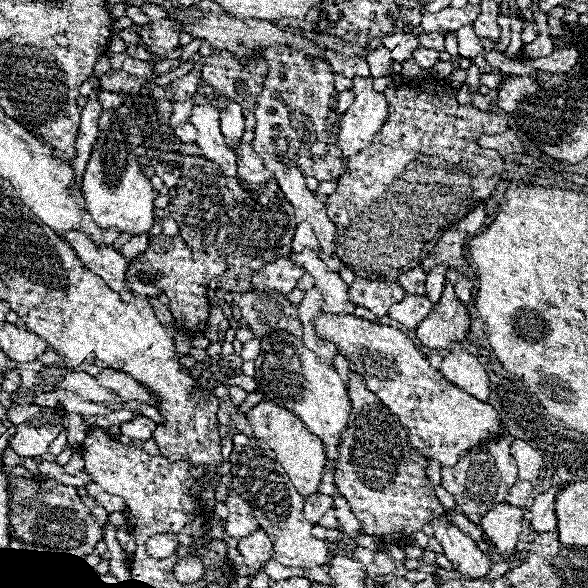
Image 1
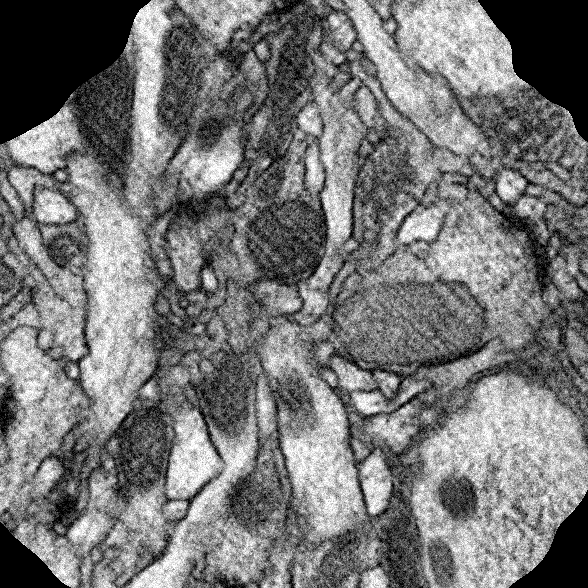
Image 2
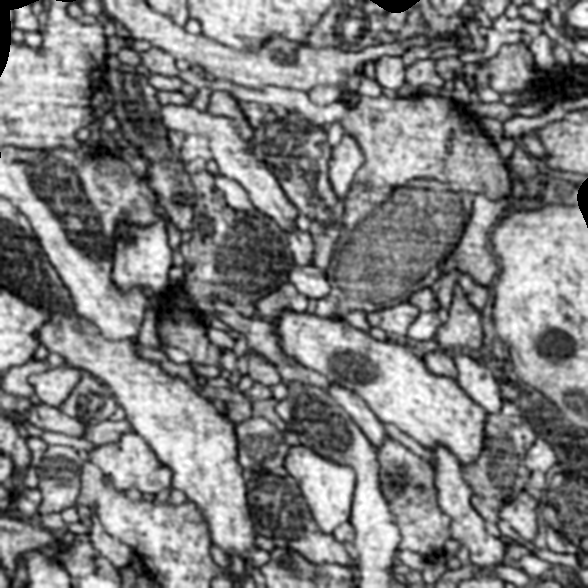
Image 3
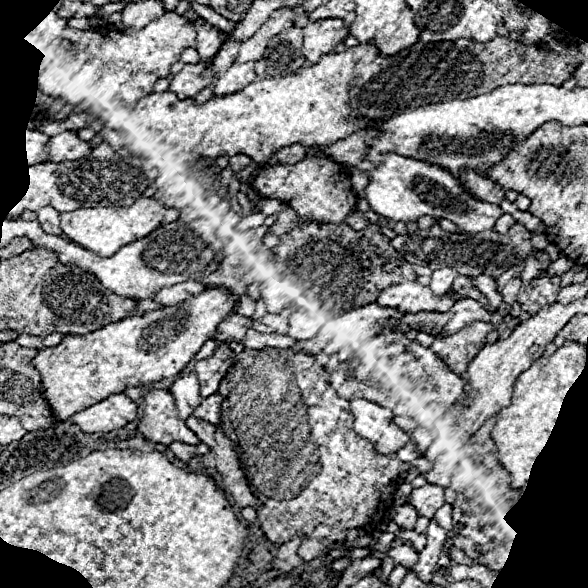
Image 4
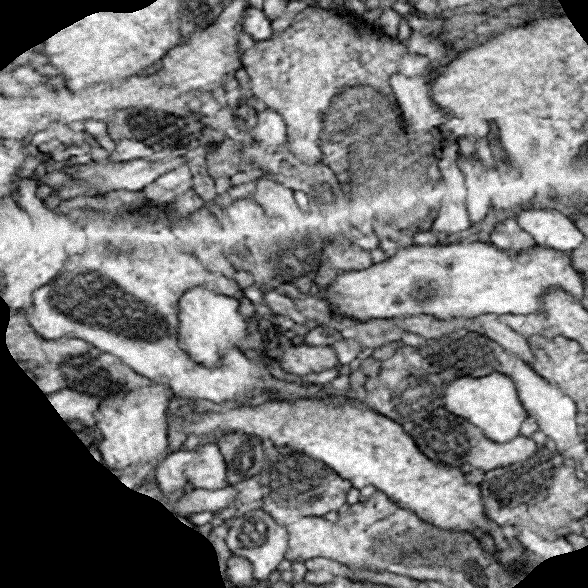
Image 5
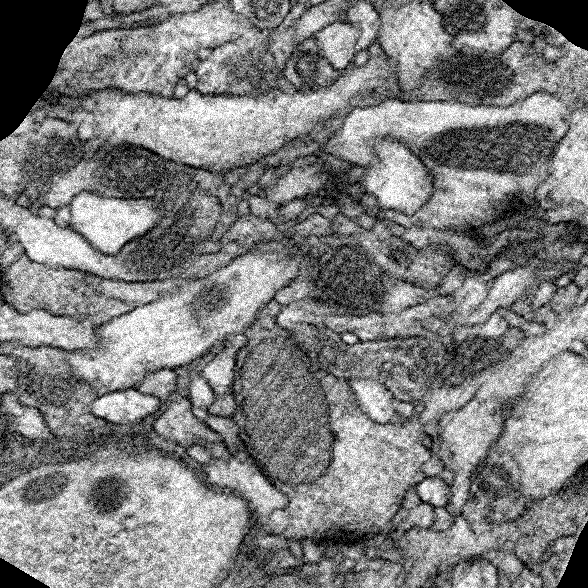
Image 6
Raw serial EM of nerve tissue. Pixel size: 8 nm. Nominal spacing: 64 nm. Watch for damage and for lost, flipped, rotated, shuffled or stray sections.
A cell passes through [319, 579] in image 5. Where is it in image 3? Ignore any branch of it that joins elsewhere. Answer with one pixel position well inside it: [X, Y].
[120, 555]

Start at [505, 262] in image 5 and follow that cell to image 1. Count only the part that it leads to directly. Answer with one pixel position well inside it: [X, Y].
[443, 421]

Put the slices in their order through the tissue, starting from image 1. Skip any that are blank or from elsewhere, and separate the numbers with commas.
1, 4, 2, 3, 6, 5

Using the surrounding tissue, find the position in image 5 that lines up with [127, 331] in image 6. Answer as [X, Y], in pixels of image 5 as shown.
[518, 297]

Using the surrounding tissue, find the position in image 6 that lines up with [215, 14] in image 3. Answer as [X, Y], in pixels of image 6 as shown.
[575, 371]

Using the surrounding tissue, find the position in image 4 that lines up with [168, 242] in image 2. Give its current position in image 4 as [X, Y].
[302, 160]

